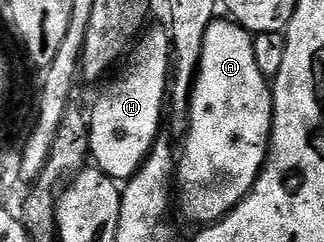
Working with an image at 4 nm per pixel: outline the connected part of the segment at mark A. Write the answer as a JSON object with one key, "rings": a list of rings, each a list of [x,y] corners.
{"rings":[[[217,17],[206,30],[202,55],[189,99],[189,130],[183,136],[185,148],[180,148],[175,163],[175,203],[196,225],[219,222],[234,211],[261,176],[261,167],[269,153],[269,135],[273,131],[273,92],[270,80],[259,73],[255,65],[255,45],[249,30],[232,18]]]}

